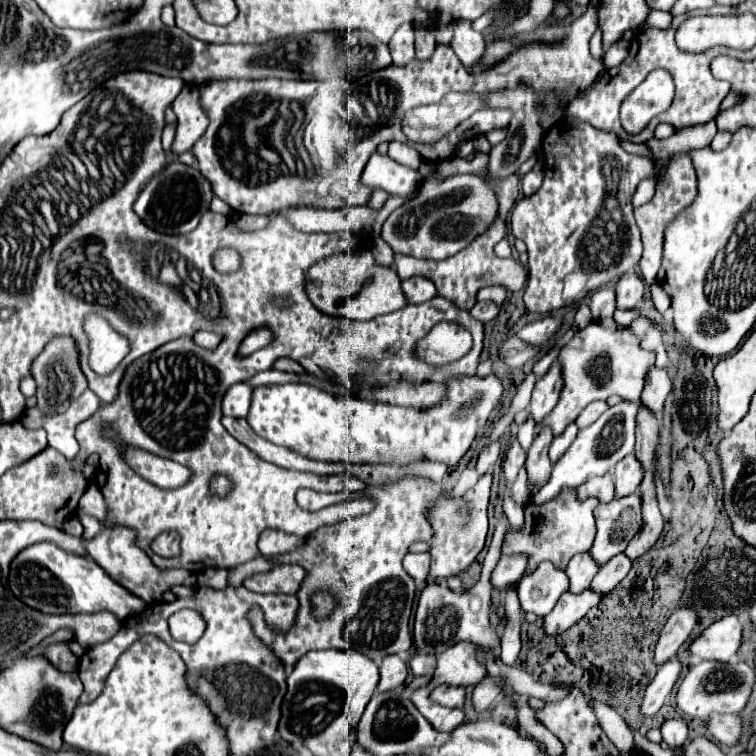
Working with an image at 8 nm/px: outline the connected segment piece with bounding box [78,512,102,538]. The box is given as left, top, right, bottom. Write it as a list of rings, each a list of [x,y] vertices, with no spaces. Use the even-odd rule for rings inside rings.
[[[78,512],[78,518],[80,518],[82,526],[84,526],[84,534],[82,534],[82,538],[94,538],[94,536],[102,530],[102,524],[100,524],[96,518],[90,518],[90,516],[80,514],[80,512]]]

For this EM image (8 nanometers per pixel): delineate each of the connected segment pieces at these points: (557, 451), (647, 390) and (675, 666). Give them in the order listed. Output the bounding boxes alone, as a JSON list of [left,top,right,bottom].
[[548,424,578,464],[642,368,672,416],[640,658,682,718]]

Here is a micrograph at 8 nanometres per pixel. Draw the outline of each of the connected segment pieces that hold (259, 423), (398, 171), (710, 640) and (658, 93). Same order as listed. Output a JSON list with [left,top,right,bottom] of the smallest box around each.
[[246,376,502,466],[362,152,418,196],[688,614,742,662],[622,69,674,132]]

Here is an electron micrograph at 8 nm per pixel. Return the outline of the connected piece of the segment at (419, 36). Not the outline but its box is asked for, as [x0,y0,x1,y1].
[414,28,436,60]

